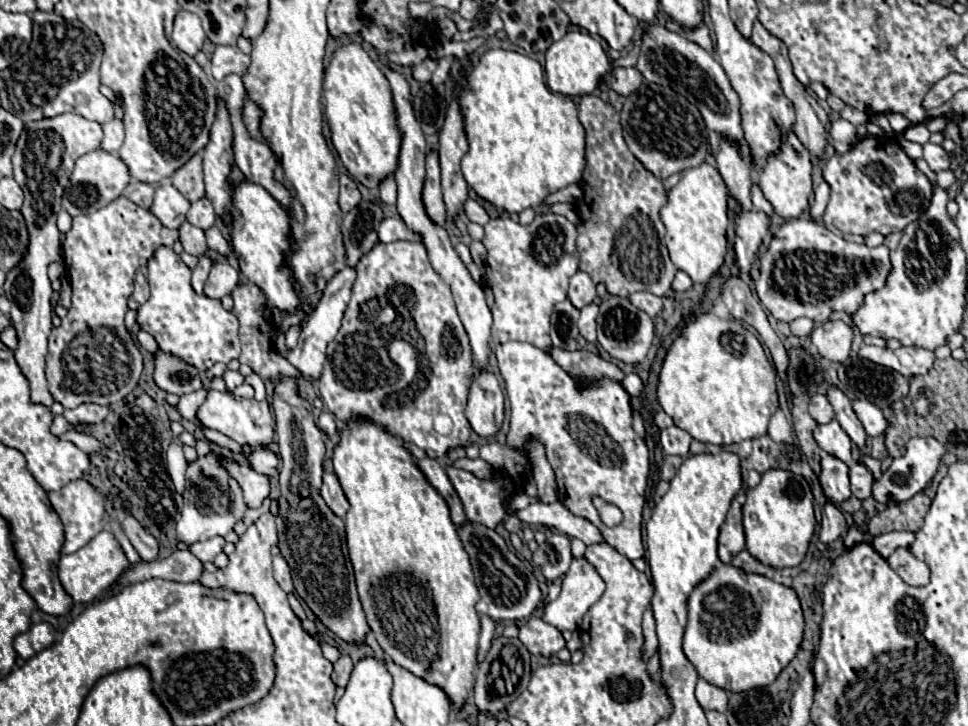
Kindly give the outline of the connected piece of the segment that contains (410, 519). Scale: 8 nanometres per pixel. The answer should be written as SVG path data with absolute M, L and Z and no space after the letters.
M349 420L339 432L339 444L333 448L333 468L351 504L345 516L347 546L367 624L395 664L441 686L451 698L453 708L459 710L473 692L479 640L479 614L475 612L475 604L479 602L479 590L469 554L451 522L449 506L429 480L425 480L425 474L417 468L413 454L403 442L381 428L381 424L373 424L373 420Z

